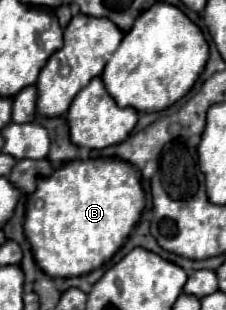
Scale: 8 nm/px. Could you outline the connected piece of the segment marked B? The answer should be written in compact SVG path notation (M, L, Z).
M86 159L68 161L56 169L50 177L38 181L38 189L28 197L24 233L32 245L34 259L38 267L50 277L78 277L98 269L106 263L130 235L144 209L144 191L134 165L122 159Z

